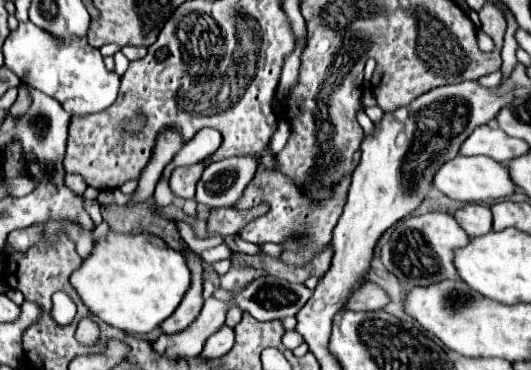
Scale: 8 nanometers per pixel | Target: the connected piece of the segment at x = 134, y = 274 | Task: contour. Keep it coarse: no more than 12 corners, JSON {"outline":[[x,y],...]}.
{"outline":[[108,231],[72,285],[130,335],[156,329],[190,289],[180,251]]}

